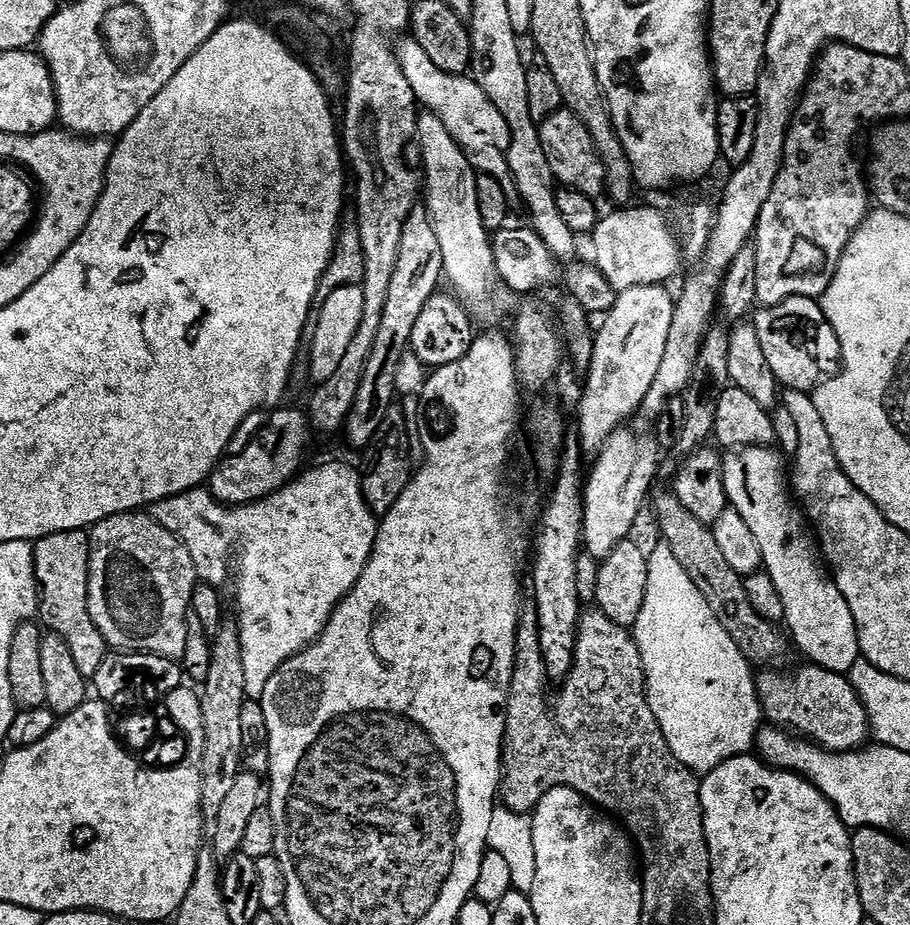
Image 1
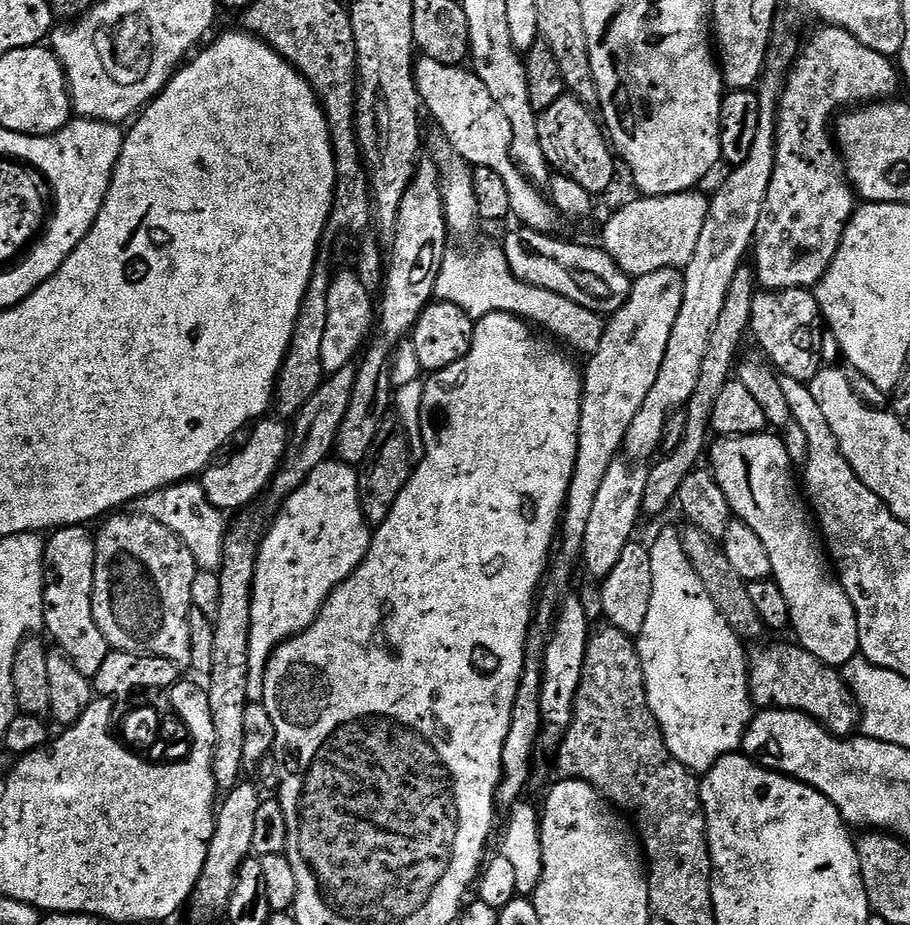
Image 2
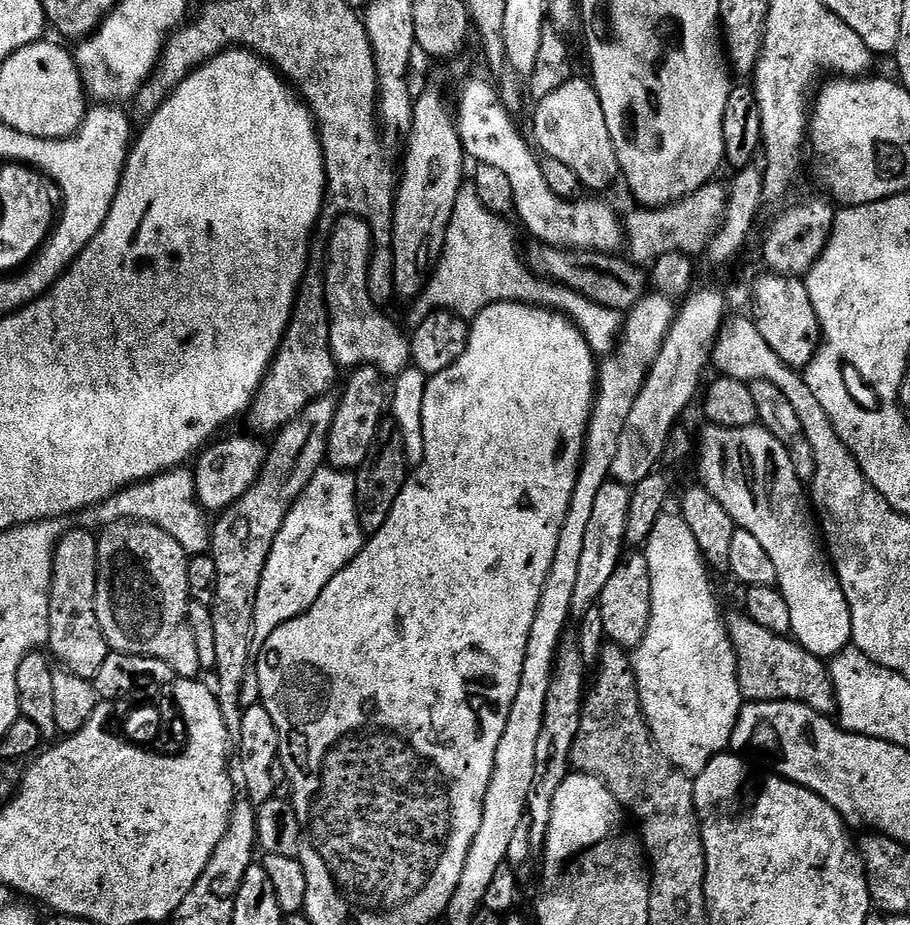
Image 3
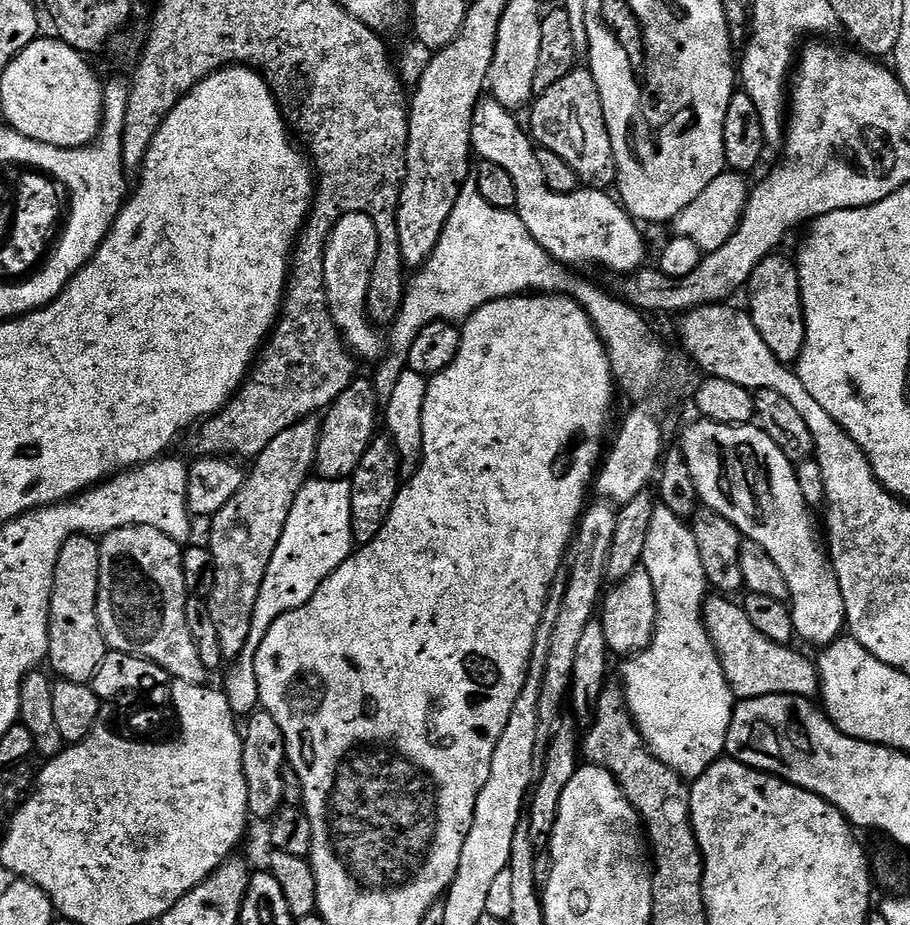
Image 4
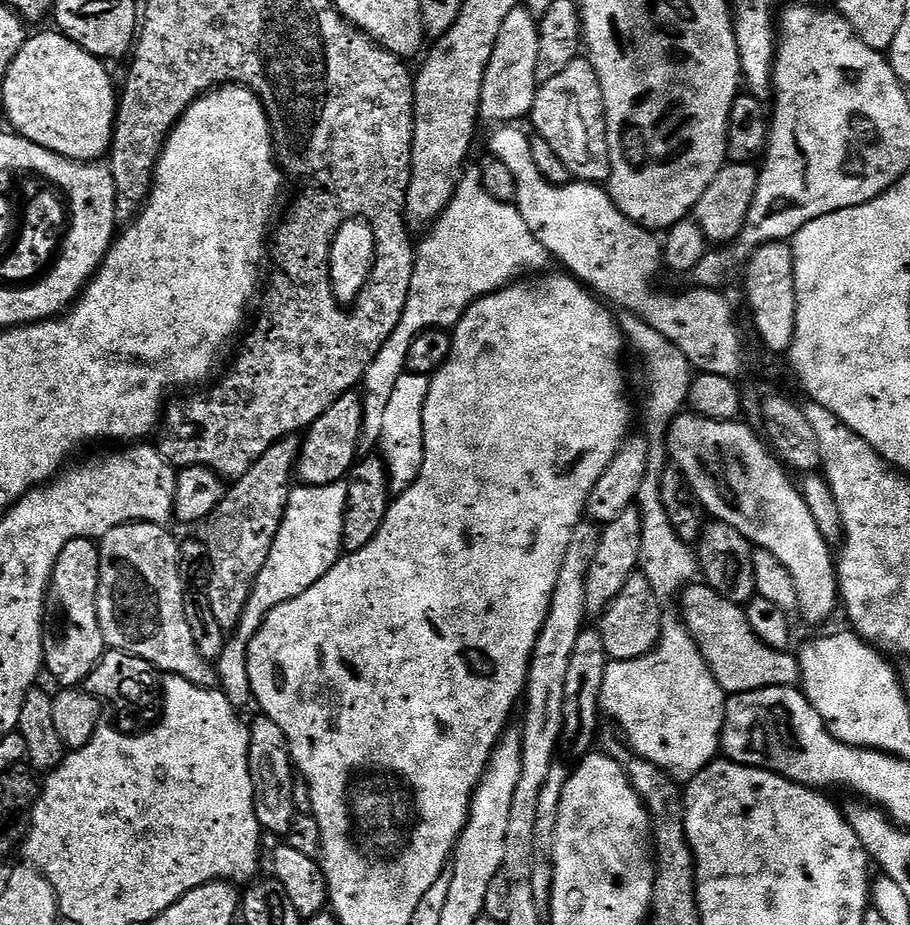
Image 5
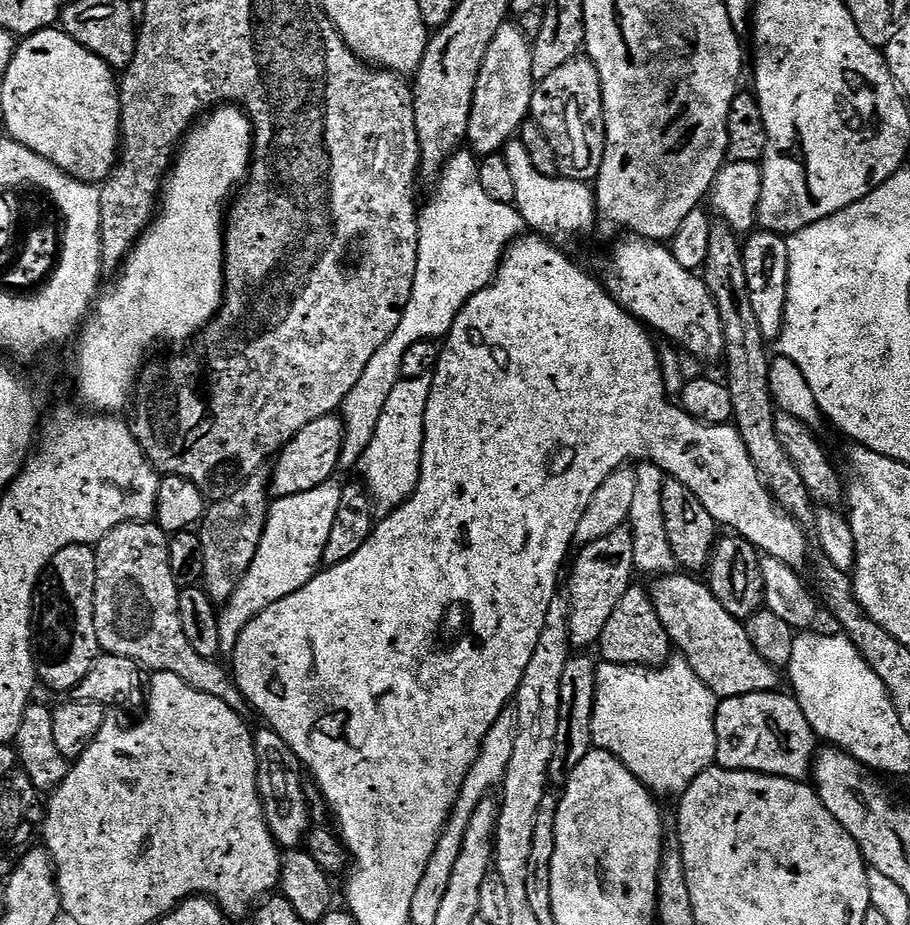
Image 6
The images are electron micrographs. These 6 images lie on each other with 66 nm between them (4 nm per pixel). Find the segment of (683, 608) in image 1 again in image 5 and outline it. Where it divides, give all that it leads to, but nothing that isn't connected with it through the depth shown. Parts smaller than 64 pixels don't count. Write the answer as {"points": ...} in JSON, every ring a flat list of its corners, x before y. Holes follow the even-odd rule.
{"points":[[645,474,642,478,640,492,636,495,636,504,642,518,642,542,640,543,639,571,654,586,657,596,667,598,679,597,689,584,698,576,698,556,695,551,670,526,670,514,666,514,666,506,662,506,662,492,658,474],[665,619,660,625,660,642,652,651,637,660,611,661,604,671,600,706,605,717,613,716,620,723,631,751,648,760,677,781,692,780,703,768,717,759,721,751,721,732,724,722,726,693,716,681,706,658,702,656,694,638,688,633,683,619]]}

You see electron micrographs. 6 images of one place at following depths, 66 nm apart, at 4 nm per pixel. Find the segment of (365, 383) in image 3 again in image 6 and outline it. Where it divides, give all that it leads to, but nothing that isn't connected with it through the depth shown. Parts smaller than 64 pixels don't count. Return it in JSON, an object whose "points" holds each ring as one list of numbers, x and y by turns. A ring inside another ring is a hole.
{"points":[[339,415,323,416,310,422,310,426,302,426,294,439,278,453,276,469,270,472,271,491,277,497,293,496,329,483,340,467,343,444,344,421]]}

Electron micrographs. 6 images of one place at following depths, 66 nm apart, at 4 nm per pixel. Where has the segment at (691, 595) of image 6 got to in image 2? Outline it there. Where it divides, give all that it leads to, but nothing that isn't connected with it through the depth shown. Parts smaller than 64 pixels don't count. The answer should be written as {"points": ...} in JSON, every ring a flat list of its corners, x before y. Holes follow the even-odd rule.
{"points":[[799,643,768,644,765,648,751,649,748,661,748,692,752,696,752,703,757,709,788,709,790,711,804,712,813,720,820,721,828,731,835,736,845,738,853,735,858,728,858,709,848,687,847,680,837,669,826,667,821,660,814,658]]}

